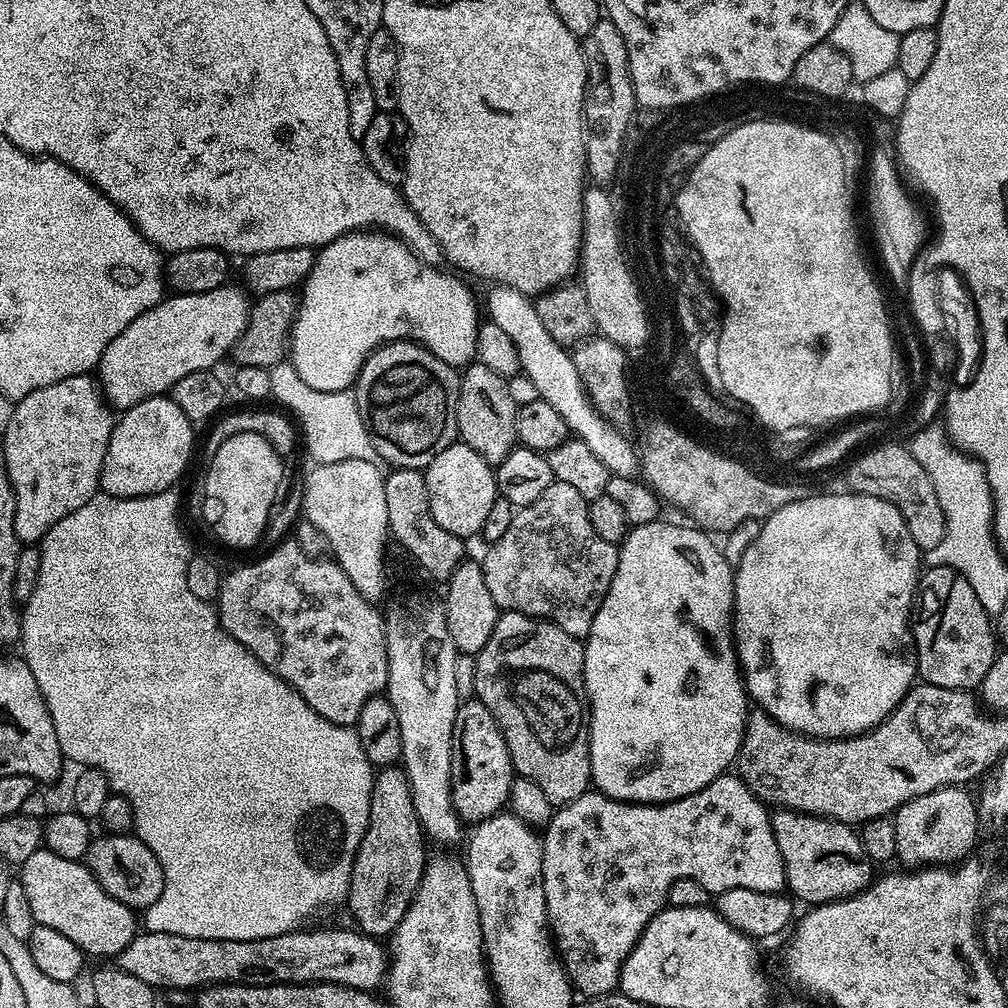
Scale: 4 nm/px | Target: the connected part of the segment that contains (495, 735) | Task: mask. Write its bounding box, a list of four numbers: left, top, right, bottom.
[452,699,513,826]

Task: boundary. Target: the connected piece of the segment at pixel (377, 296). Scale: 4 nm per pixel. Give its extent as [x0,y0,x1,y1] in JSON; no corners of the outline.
[290,230,482,392]

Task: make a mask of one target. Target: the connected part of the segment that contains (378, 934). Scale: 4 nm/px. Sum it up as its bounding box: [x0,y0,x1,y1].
[346,766,426,938]

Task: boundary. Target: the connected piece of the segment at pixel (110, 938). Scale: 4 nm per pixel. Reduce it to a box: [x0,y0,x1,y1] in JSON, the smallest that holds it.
[18,846,138,957]

